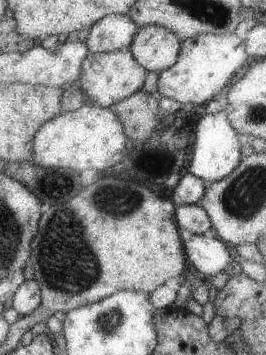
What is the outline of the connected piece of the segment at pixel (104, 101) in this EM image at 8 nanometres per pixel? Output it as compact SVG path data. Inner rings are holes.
M130 48L113 50L112 52L89 53L84 59L79 83L86 97L92 103L110 108L117 102L130 98L136 91L145 88L148 71L138 63Z

